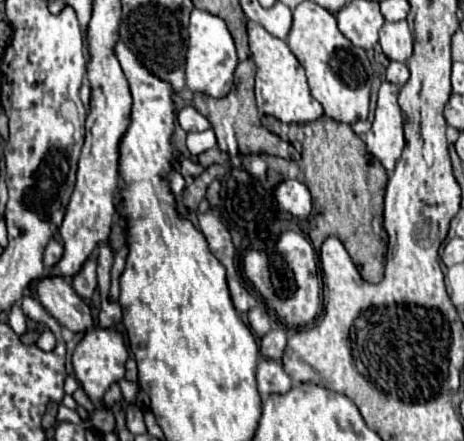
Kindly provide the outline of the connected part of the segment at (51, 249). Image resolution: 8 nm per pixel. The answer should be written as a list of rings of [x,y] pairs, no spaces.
[[[52,239],[44,249],[44,267],[50,269],[60,257],[62,257],[62,245],[56,239]]]

